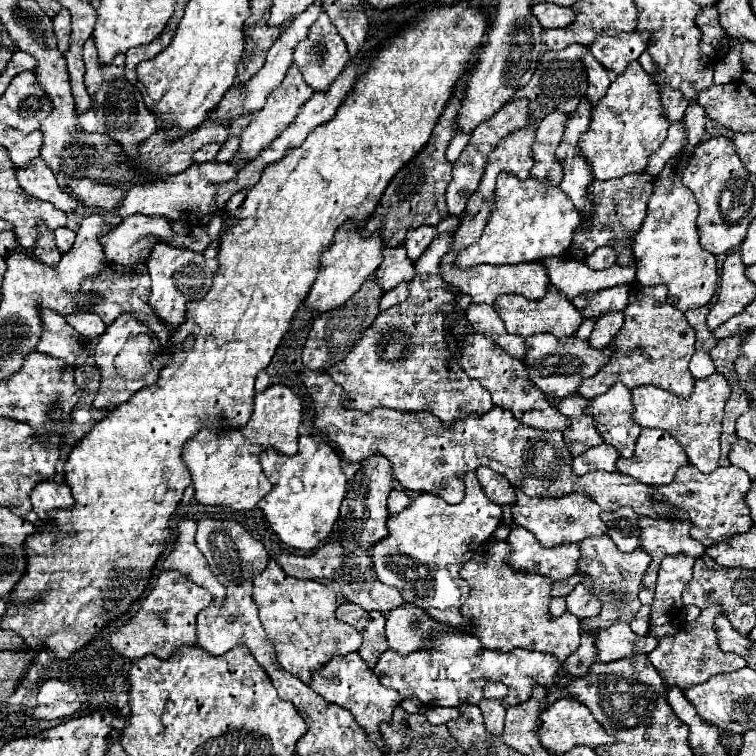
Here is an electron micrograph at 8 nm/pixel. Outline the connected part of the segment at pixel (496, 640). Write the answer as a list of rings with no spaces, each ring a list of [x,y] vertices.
[[[491,538],[463,564],[461,578],[465,578],[471,588],[469,598],[461,606],[461,616],[473,624],[467,632],[477,636],[489,650],[509,652],[511,648],[529,648],[553,654],[559,662],[565,662],[567,656],[579,648],[579,618],[567,612],[553,618],[549,614],[553,580],[543,574],[517,572],[507,560],[509,554],[511,544],[507,540]]]

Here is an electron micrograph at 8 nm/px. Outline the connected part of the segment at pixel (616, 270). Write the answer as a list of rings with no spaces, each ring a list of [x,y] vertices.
[[[569,254],[541,262],[547,268],[551,284],[565,294],[567,300],[573,300],[579,294],[591,294],[635,280],[635,266],[623,268],[615,264],[607,270],[591,270],[585,262],[573,260]]]

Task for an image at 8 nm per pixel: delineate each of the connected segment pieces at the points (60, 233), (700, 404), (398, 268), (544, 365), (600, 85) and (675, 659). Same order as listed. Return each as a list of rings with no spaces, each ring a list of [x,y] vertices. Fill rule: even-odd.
[[[57,228],[55,230],[55,244],[57,244],[61,254],[65,254],[73,246],[73,242],[75,242],[75,232],[73,230],[69,230],[69,228]]]
[[[717,372],[697,380],[693,396],[689,400],[677,400],[671,392],[665,392],[657,386],[639,386],[631,390],[633,396],[633,420],[643,428],[661,428],[669,432],[687,452],[689,462],[701,472],[713,472],[719,466],[719,436],[721,436],[721,420],[723,408],[729,400],[731,388],[725,376]]]
[[[405,246],[385,248],[383,262],[379,268],[377,268],[377,280],[381,282],[381,286],[385,290],[395,288],[399,282],[409,282],[415,276],[415,266],[405,254]],[[379,268],[381,268],[381,272],[379,272]]]
[[[537,334],[537,336],[529,336],[527,340],[527,356],[525,356],[525,366],[529,372],[529,378],[545,392],[551,394],[559,400],[573,396],[581,382],[589,376],[595,376],[613,356],[615,348],[613,346],[603,346],[603,348],[593,348],[589,344],[589,340],[581,340],[577,336],[565,338],[565,340],[557,340],[555,336],[549,334]]]
[[[585,54],[585,68],[587,68],[587,80],[589,80],[589,90],[587,90],[587,100],[595,106],[601,100],[601,92],[607,92],[613,76],[607,68],[603,68],[593,54]]]
[[[711,604],[701,610],[701,616],[695,622],[683,624],[675,636],[659,640],[657,648],[649,654],[649,660],[657,668],[659,676],[665,680],[667,686],[689,688],[689,686],[706,682],[715,674],[724,673],[724,671],[733,672],[747,666],[747,662],[741,656],[733,652],[723,652],[719,648],[715,620],[721,614],[723,614],[721,604]]]

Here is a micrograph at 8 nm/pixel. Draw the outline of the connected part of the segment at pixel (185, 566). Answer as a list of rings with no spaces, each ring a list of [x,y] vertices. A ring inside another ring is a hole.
[[[189,518],[179,520],[177,538],[175,538],[173,550],[163,560],[163,568],[179,570],[197,586],[207,588],[213,594],[215,604],[221,604],[221,600],[225,598],[225,586],[221,582],[217,582],[213,572],[209,570],[205,556],[195,546],[195,528],[197,528],[195,520],[189,520]]]

